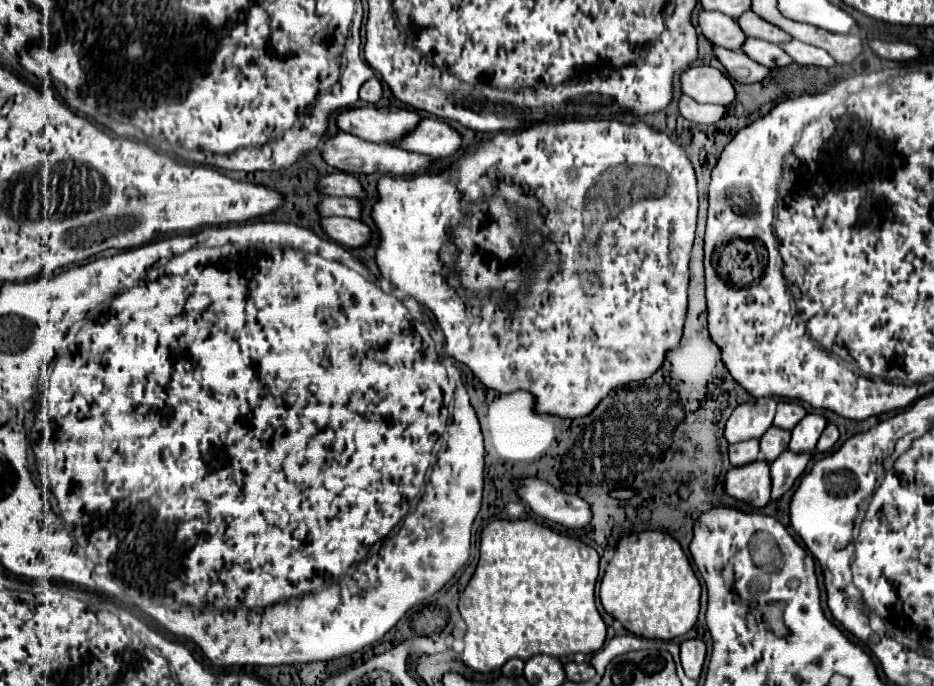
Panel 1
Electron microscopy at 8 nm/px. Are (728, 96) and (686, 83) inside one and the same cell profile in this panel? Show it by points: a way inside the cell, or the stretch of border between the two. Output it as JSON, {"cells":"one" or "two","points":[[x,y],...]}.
{"cells":"one","points":[[707,88]]}

